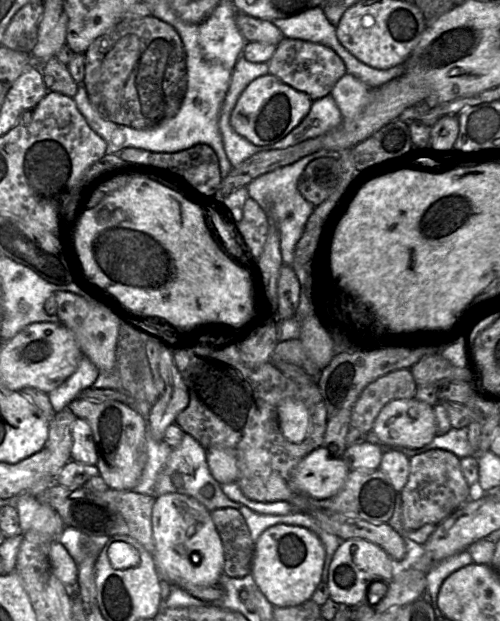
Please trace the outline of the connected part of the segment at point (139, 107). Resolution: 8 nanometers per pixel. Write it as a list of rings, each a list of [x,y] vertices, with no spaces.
[[[153,16],[123,18],[108,32],[96,38],[83,54],[85,57],[84,79],[82,83],[78,84],[84,85],[89,100],[104,119],[134,129],[147,130],[164,125],[168,120],[174,118],[182,107],[188,84],[186,50],[176,30],[158,18]]]

